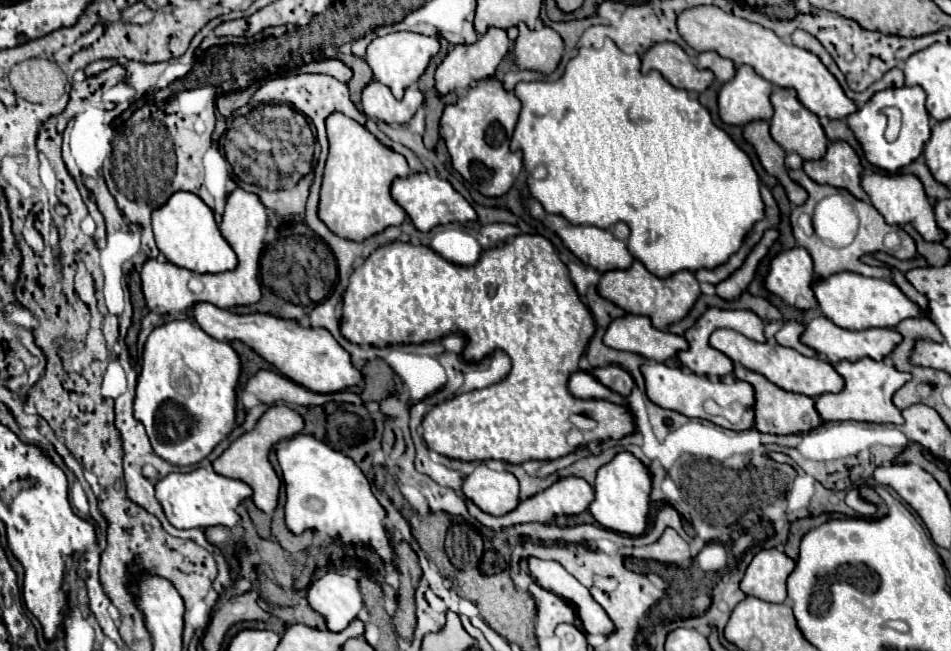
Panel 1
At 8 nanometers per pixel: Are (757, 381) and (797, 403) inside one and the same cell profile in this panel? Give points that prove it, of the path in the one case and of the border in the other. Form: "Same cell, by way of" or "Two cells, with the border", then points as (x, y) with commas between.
Same cell, by way of (777, 395)

